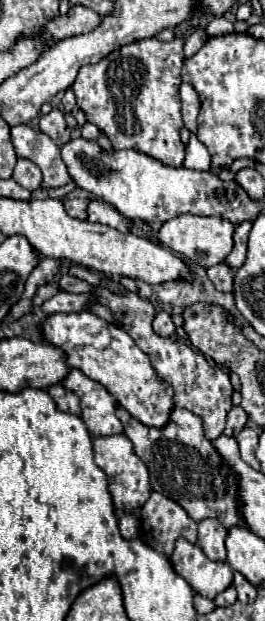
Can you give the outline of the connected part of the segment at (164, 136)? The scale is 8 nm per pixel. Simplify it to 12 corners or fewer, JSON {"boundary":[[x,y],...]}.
{"boundary":[[182,36],[80,68],[86,120],[116,150],[182,166]]}

